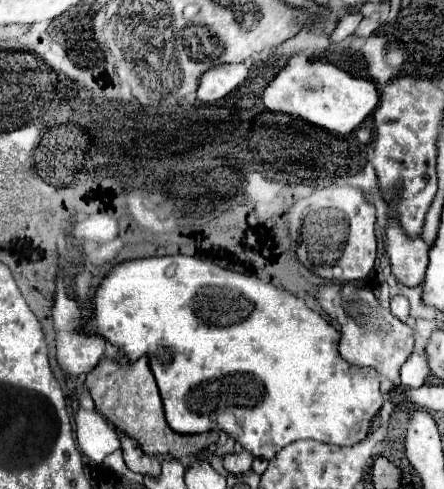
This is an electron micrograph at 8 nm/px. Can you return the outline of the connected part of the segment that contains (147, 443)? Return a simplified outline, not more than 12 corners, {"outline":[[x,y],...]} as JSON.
{"outline":[[148,355],[104,357],[86,387],[96,411],[152,455],[192,457],[218,431],[170,429]]}

